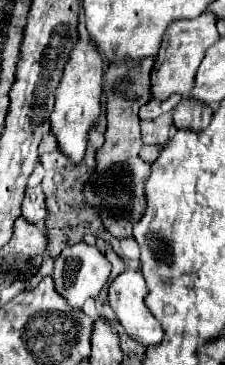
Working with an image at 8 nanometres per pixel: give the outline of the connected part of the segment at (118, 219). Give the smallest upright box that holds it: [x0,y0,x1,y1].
[83,60,153,238]

